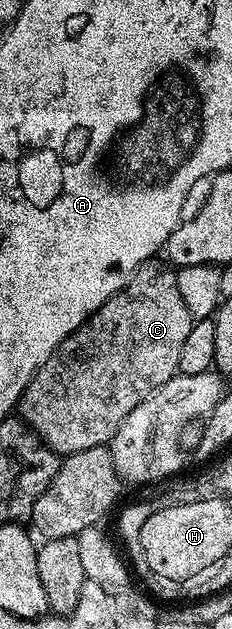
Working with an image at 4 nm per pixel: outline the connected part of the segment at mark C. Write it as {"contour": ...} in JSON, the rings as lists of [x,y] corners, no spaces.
{"contour":[[[160,260],[143,262],[134,276],[91,318],[58,344],[52,355],[36,369],[18,403],[18,417],[58,456],[86,452],[86,448],[108,446],[122,420],[142,404],[166,380],[178,373],[178,355],[194,319],[178,292],[176,270]]]}

